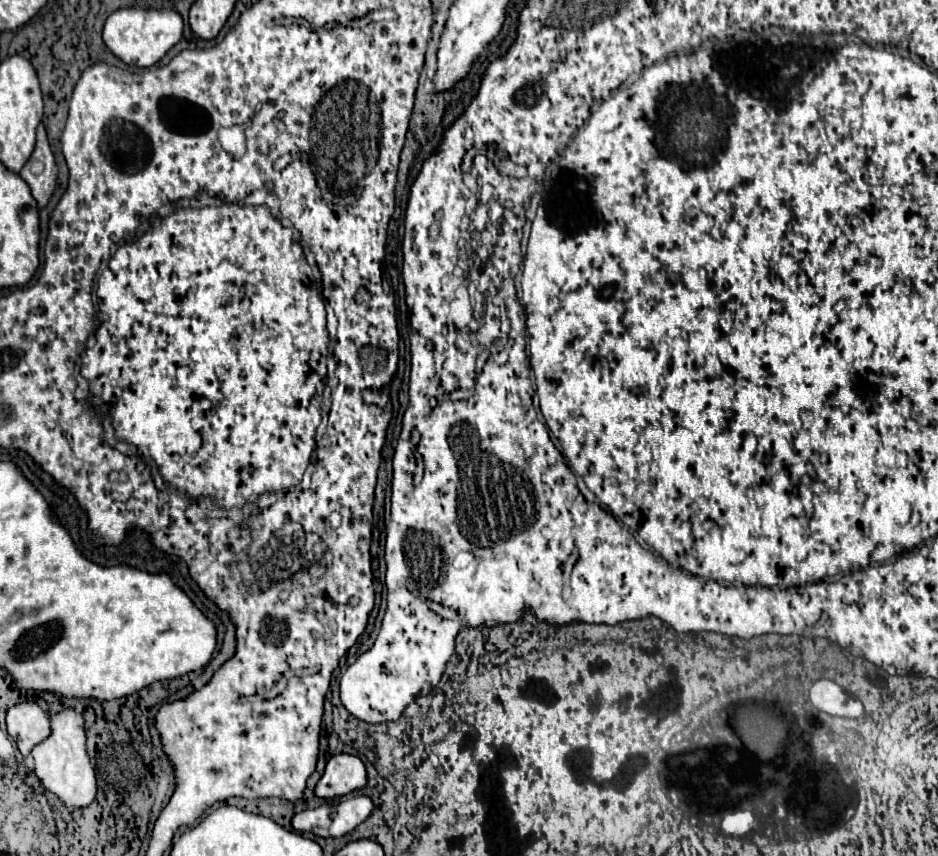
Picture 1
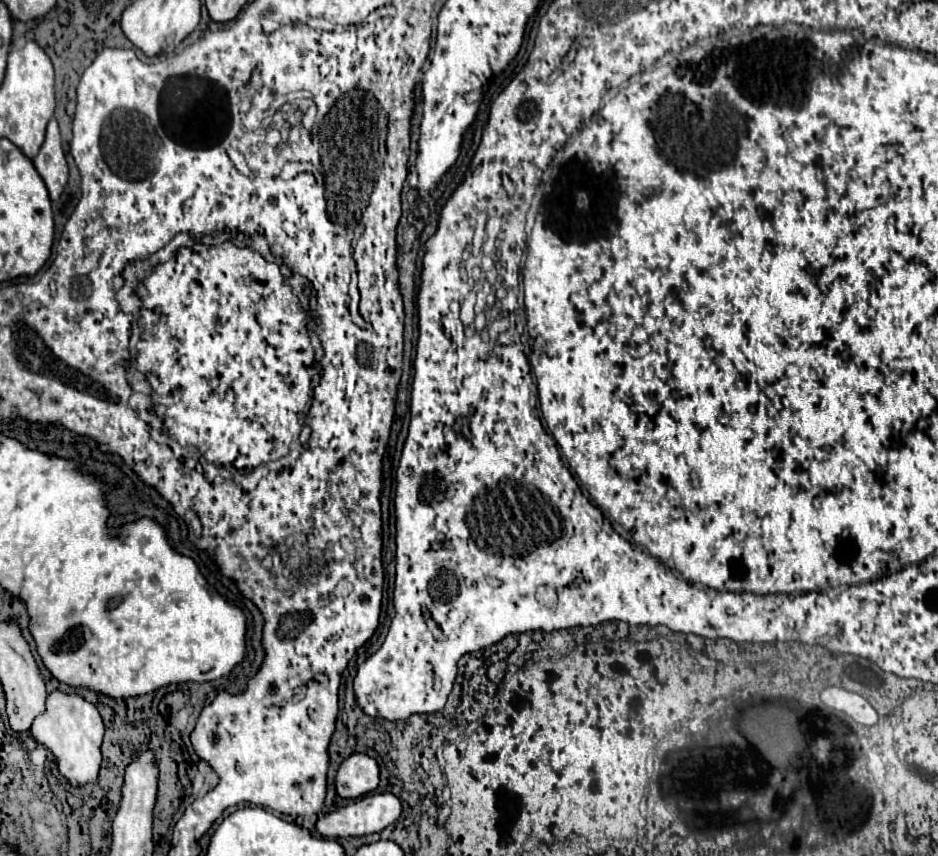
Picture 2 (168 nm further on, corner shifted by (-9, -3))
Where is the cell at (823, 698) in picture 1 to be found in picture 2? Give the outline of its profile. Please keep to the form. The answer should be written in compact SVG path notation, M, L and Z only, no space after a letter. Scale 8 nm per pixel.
M826 687L822 691L822 703L830 709L846 713L860 725L874 725L878 721L878 713L874 711L874 707L862 695L852 693L844 687Z

